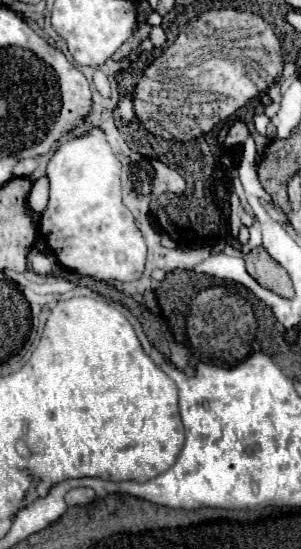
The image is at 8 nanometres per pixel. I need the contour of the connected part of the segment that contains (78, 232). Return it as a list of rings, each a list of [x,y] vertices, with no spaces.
[[[100,129],[62,143],[46,169],[50,201],[42,213],[40,229],[64,267],[100,281],[136,281],[146,263],[144,237],[122,203],[120,171],[122,165]]]

